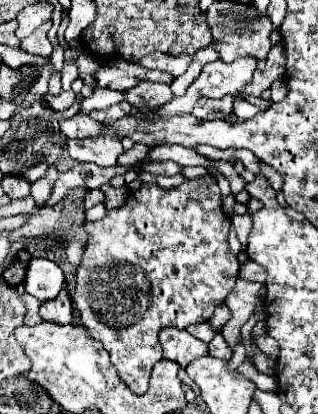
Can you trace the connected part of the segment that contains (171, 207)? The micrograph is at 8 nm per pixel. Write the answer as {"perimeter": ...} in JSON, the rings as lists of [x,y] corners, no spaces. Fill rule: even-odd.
{"perimeter":[[[213,177],[191,179],[175,189],[153,189],[153,185],[143,183],[141,189],[129,193],[121,207],[109,209],[105,219],[99,223],[83,223],[89,243],[83,247],[73,301],[79,309],[83,327],[93,339],[103,343],[111,355],[111,363],[133,393],[141,395],[147,391],[151,369],[163,358],[157,337],[159,331],[163,327],[185,329],[191,323],[211,319],[213,309],[223,303],[235,287],[239,261],[229,251],[229,227],[231,223],[221,211],[219,187]]]}

